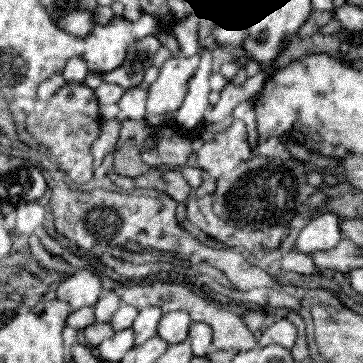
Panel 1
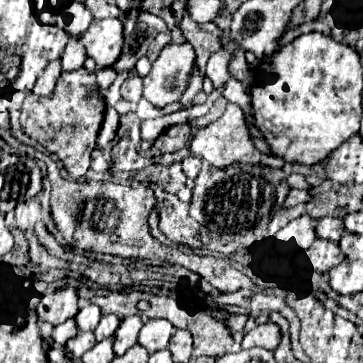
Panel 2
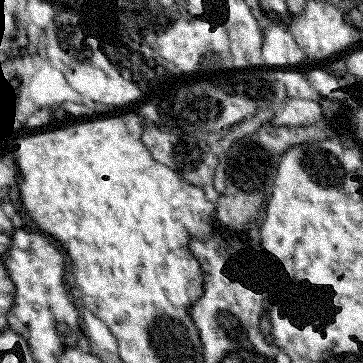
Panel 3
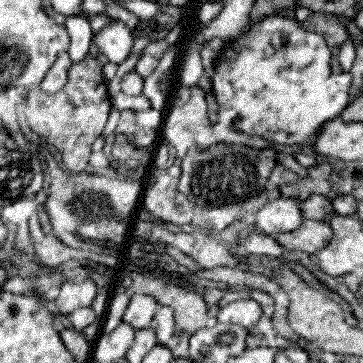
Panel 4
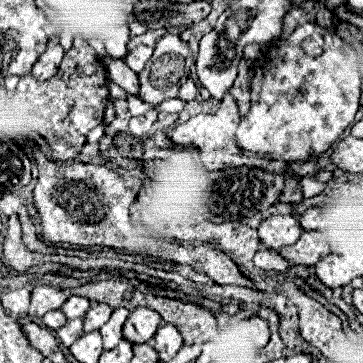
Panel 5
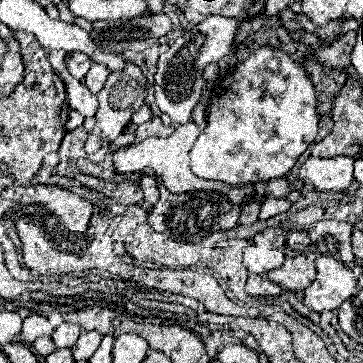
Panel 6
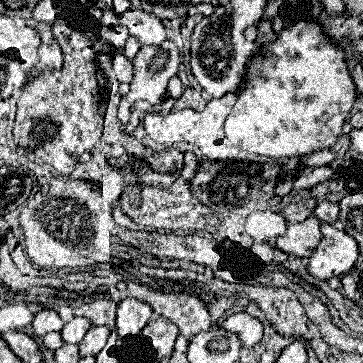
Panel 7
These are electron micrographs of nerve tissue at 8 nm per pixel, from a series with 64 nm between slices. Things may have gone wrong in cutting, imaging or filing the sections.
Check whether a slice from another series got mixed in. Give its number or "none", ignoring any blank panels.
3

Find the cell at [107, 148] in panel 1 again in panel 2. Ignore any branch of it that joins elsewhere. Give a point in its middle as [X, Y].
[108, 132]

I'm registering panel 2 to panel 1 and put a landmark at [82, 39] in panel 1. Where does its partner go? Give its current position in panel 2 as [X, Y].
[76, 28]

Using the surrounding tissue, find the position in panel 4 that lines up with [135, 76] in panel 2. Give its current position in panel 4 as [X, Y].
[137, 69]

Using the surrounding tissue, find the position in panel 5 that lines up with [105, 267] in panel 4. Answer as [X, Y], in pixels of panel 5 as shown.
[79, 265]

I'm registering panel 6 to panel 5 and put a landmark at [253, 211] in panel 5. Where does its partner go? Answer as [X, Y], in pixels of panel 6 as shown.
[214, 229]

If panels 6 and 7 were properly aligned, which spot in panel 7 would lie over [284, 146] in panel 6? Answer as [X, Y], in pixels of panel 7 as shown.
[322, 113]

